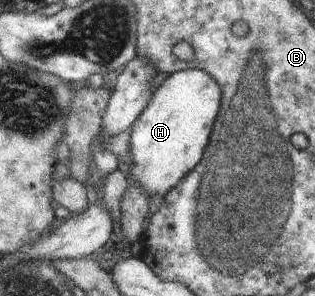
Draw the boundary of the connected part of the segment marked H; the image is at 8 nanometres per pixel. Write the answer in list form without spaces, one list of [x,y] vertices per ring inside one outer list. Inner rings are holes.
[[[203,70],[169,74],[136,117],[129,140],[130,179],[147,195],[165,197],[201,161],[220,108],[221,90]]]

